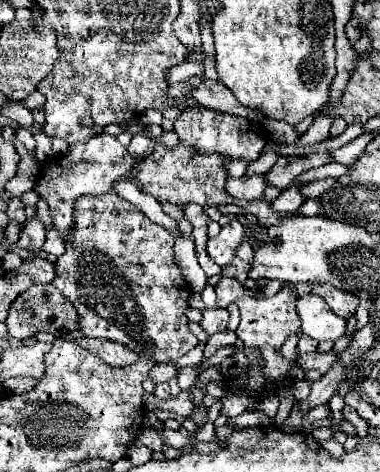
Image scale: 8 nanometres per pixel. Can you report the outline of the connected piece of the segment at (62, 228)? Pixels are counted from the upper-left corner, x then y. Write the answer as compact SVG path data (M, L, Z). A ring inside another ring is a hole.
M96 134L90 142L78 142L70 146L68 154L60 158L52 158L40 166L40 176L34 186L40 198L44 198L50 206L50 216L56 230L62 238L68 238L72 228L72 210L74 200L82 194L106 194L112 190L112 182L120 178L130 178L138 184L142 192L152 194L158 202L172 202L180 208L188 202L196 202L200 206L218 208L222 204L236 204L244 212L252 212L262 226L276 226L282 218L296 214L274 214L274 208L264 198L260 200L236 200L226 194L226 164L230 158L220 154L202 154L200 150L188 148L184 142L178 142L174 148L166 148L158 138L154 142L154 152L146 158L134 158L128 152L120 152L120 142L110 134Z

